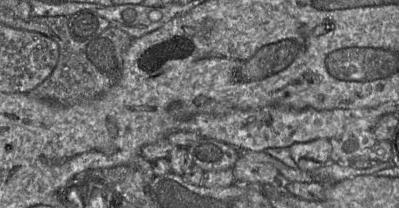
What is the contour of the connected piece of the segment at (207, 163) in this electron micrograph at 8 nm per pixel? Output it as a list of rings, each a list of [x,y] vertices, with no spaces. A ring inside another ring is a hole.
[[[199,137],[187,150],[193,164],[203,171],[233,169],[240,156],[235,147],[204,137]]]

